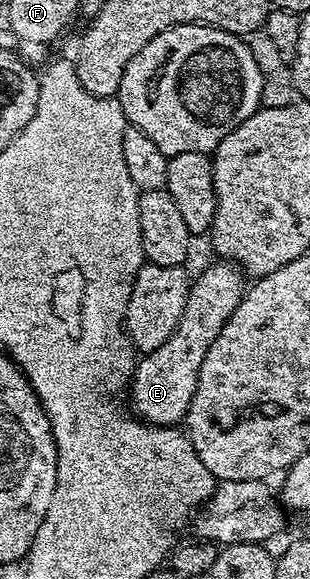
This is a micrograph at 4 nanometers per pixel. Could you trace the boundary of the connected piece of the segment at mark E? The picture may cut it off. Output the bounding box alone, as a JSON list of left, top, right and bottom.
[127,261,243,427]

